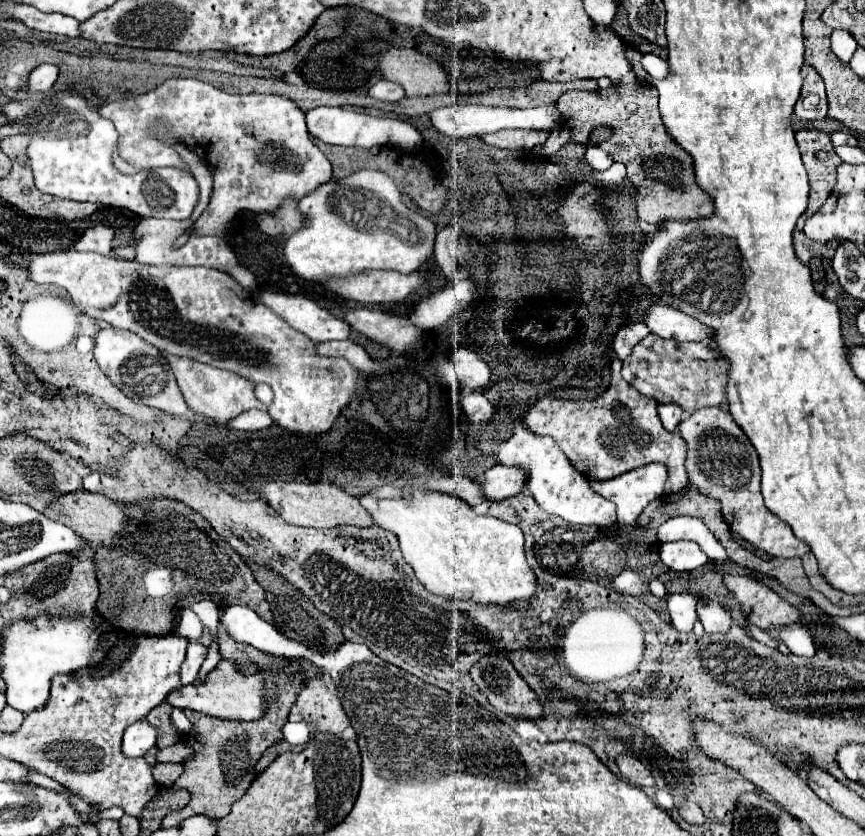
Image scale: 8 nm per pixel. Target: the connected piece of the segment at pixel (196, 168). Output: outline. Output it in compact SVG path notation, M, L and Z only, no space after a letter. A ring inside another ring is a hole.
M190 153L190 157L186 157L186 163L188 163L190 169L194 171L192 175L194 175L194 179L196 179L198 185L200 185L200 201L198 201L194 213L192 213L192 221L196 221L196 219L200 217L200 213L206 209L206 205L208 205L208 197L210 197L210 193L212 193L212 177L210 177L208 167L202 165L196 157L192 157L192 153Z

